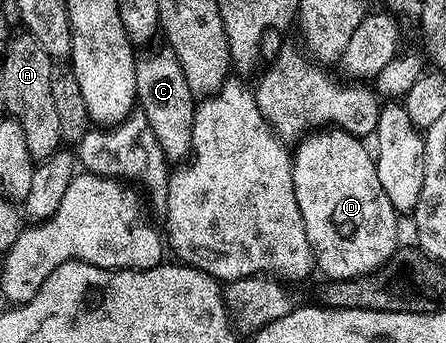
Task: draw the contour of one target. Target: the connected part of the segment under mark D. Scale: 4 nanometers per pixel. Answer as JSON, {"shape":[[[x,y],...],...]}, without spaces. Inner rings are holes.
{"shape":[[[317,129],[305,136],[296,144],[292,152],[293,180],[295,181],[295,201],[299,201],[299,213],[303,213],[303,225],[307,229],[307,241],[313,250],[313,258],[319,271],[330,280],[354,279],[360,275],[369,275],[378,271],[394,258],[393,250],[397,247],[397,219],[399,212],[393,208],[391,201],[387,201],[387,193],[383,193],[383,185],[379,185],[379,173],[377,172],[377,161],[372,150],[364,147],[362,140],[355,135],[348,135],[340,129]]]}

